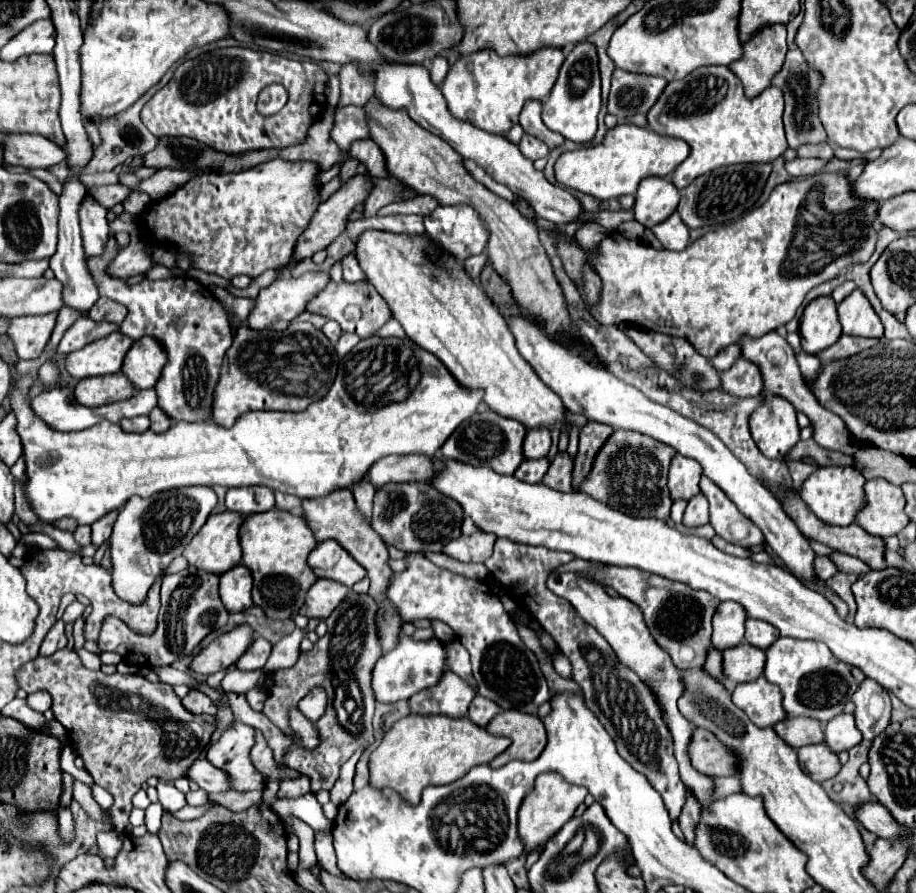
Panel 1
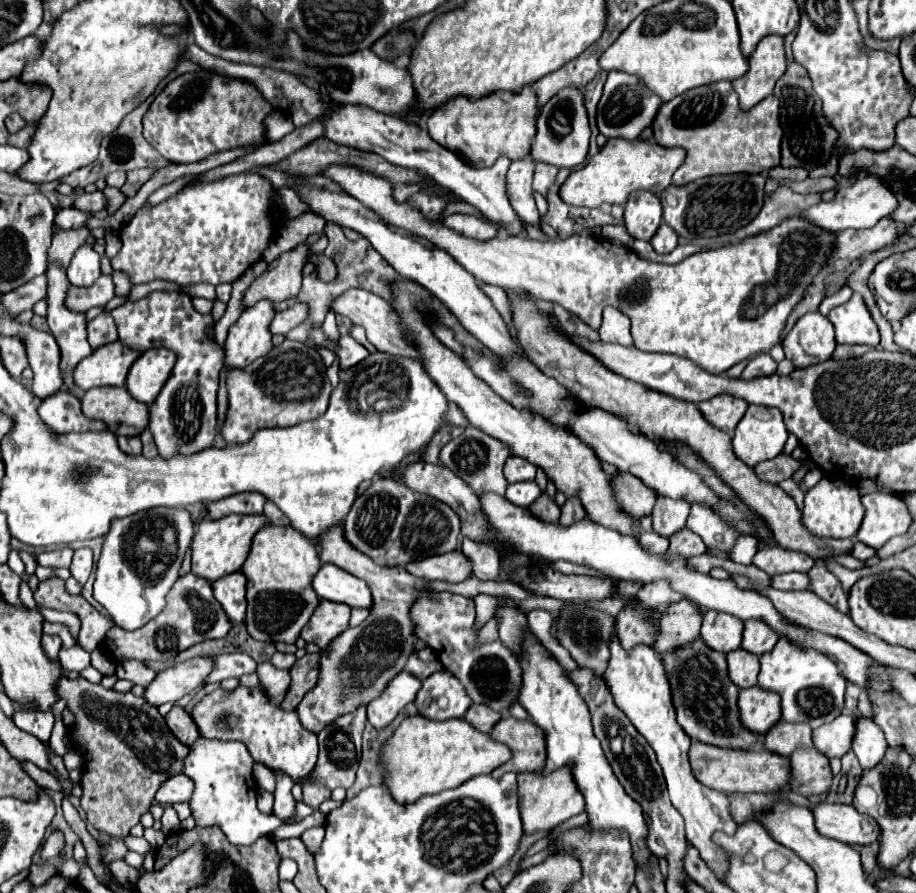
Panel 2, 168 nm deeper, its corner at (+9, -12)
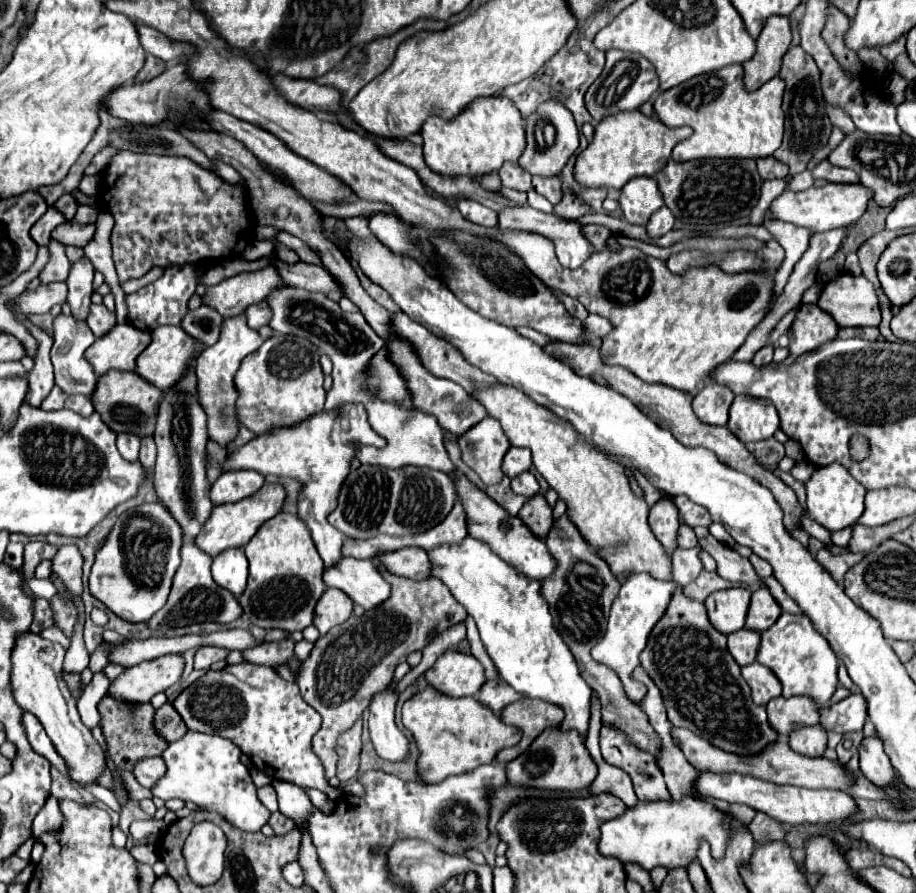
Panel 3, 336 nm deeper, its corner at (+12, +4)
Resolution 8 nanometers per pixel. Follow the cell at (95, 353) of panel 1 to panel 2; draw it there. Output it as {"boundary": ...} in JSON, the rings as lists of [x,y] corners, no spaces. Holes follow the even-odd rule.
{"boundary":[[[120,340],[106,344],[76,366],[76,386],[82,390],[96,386],[124,386],[126,374],[138,356],[138,350],[128,348]]]}

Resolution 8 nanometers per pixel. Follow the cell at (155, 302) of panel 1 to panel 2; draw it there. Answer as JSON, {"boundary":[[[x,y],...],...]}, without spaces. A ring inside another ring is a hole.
{"boundary":[[[176,290],[152,292],[142,302],[126,302],[126,304],[118,306],[116,310],[112,310],[110,314],[118,326],[120,342],[128,344],[130,348],[136,348],[140,352],[148,350],[148,348],[170,348],[178,354],[180,366],[174,366],[172,376],[168,378],[168,382],[162,388],[156,402],[150,406],[152,420],[150,420],[148,428],[156,440],[160,458],[168,460],[178,454],[190,456],[190,454],[210,448],[214,444],[214,432],[216,432],[216,390],[218,390],[218,378],[220,378],[222,358],[224,358],[224,350],[206,336],[206,328],[212,324],[212,316],[204,316],[204,314],[196,312],[192,306],[192,298],[188,294],[182,294]]]}

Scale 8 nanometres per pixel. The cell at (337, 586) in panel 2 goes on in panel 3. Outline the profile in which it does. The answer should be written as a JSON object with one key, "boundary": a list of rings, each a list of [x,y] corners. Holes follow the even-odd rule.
{"boundary":[[[343,556],[333,568],[323,570],[323,582],[329,588],[343,590],[355,604],[361,604],[365,610],[379,606],[389,598],[389,584],[381,578],[379,570],[371,560],[357,560]]]}

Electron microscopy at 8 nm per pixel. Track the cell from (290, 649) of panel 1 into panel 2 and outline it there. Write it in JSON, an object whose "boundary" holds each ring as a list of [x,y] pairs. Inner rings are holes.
{"boundary":[[[264,662],[264,664],[258,666],[256,674],[258,674],[260,686],[266,692],[266,696],[270,698],[270,702],[280,704],[280,700],[284,700],[288,686],[290,686],[290,672],[278,670],[270,662]]]}

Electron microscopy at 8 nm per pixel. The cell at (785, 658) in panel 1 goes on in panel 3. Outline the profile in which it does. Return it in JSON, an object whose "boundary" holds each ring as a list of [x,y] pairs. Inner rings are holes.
{"boundary":[[[781,614],[779,620],[761,634],[761,646],[757,662],[771,668],[783,684],[783,696],[807,696],[817,704],[827,704],[837,688],[837,656],[829,648],[829,642],[813,628],[807,616]]]}

